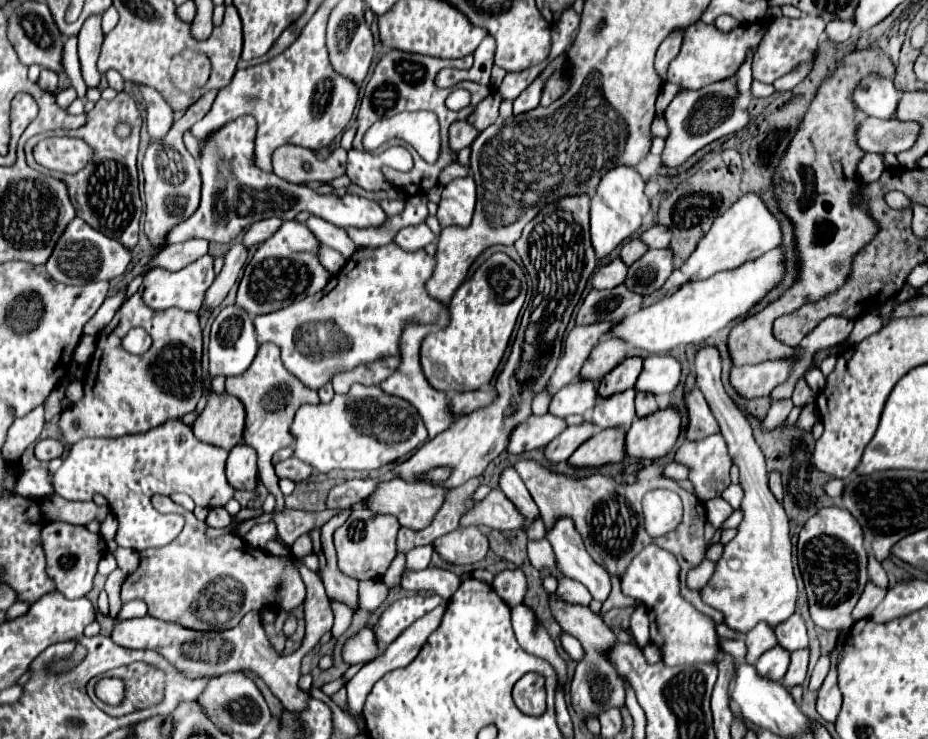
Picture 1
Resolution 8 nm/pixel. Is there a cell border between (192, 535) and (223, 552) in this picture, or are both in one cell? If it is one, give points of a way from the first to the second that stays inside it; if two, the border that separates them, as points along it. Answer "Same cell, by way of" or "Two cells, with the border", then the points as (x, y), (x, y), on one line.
Same cell, by way of (206, 548)

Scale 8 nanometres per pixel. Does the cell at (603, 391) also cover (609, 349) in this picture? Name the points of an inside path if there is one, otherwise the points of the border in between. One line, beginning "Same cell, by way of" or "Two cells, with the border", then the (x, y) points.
Two cells, with the border (599, 381), (602, 380), (606, 373), (617, 367), (629, 354)

